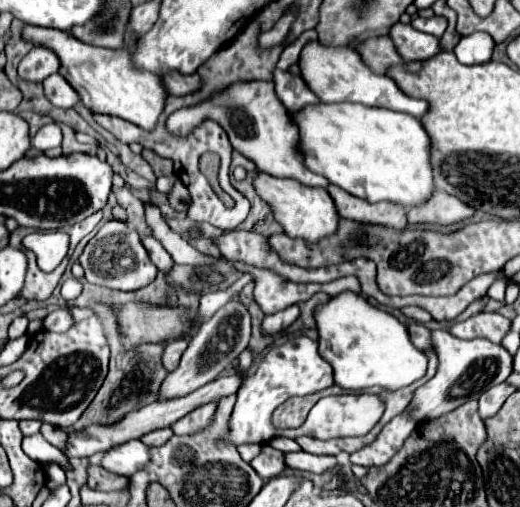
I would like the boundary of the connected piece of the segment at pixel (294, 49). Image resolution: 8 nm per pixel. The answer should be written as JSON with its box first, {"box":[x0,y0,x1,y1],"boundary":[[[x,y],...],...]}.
{"box":[278,30,316,70],"boundary":[[[304,30],[294,42],[290,42],[288,46],[284,46],[284,52],[280,54],[280,60],[278,60],[278,68],[280,70],[288,70],[298,58],[300,58],[300,52],[302,52],[302,48],[308,44],[308,42],[312,42],[316,38],[316,32],[314,30]]]}

